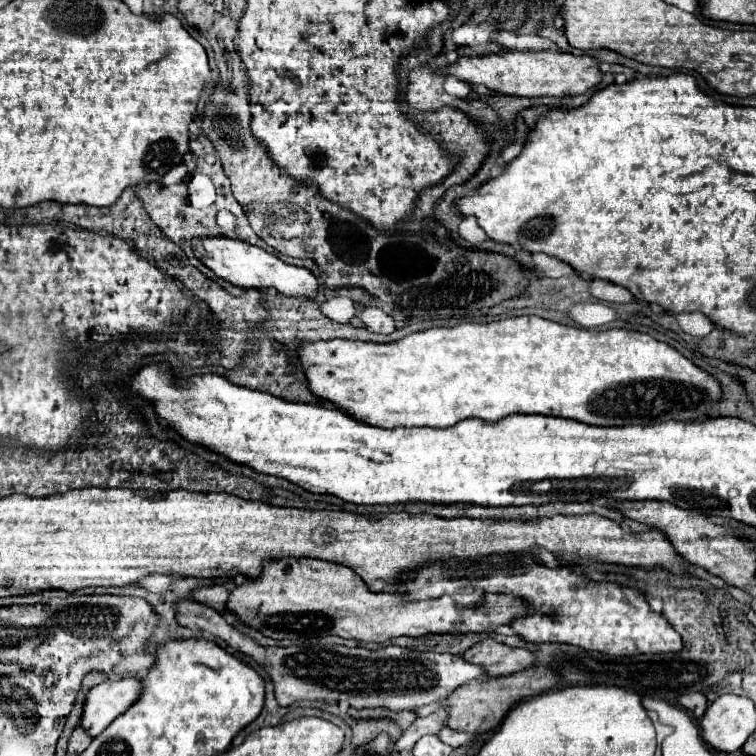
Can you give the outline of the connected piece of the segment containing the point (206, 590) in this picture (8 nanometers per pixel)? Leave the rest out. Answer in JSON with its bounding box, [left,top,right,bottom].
[191,585,229,611]

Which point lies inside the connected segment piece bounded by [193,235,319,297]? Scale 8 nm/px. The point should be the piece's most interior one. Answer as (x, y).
(249, 267)

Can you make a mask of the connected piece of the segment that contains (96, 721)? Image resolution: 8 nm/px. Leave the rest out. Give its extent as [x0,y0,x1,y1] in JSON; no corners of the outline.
[81,677,139,737]

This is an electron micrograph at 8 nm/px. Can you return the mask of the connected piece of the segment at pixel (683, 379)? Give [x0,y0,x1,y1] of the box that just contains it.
[297,317,721,429]

